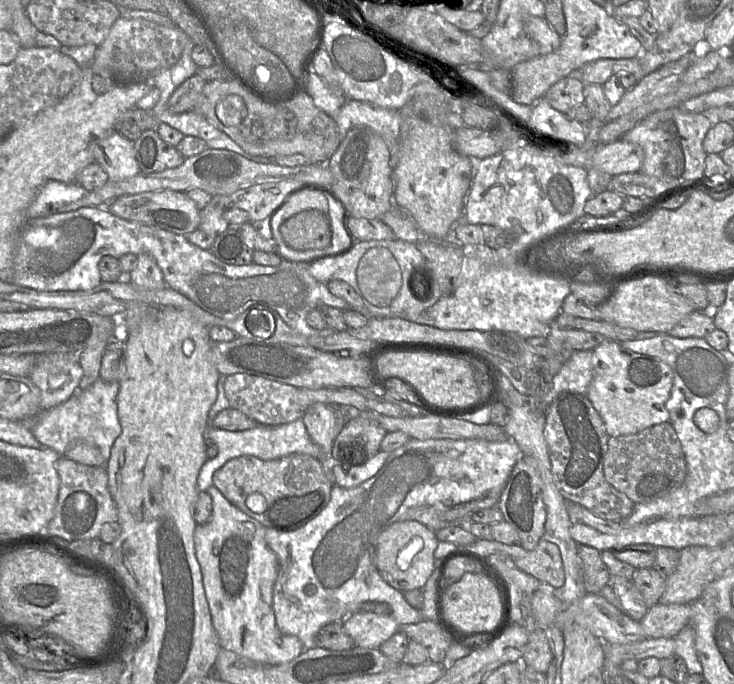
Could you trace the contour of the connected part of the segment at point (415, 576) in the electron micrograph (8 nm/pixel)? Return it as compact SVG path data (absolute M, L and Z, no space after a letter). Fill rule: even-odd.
M418 521L395 522L385 528L376 542L376 566L383 579L399 591L422 589L435 569L436 532Z

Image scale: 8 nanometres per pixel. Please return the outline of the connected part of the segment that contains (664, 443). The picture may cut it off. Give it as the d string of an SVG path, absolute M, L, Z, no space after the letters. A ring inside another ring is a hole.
M664 422L633 434L610 437L603 473L608 483L634 503L652 502L678 488L685 480L687 466L675 429Z

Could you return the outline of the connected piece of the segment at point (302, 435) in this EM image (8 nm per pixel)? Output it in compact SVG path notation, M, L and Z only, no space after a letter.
M221 375L217 382L217 399L209 411L206 427L206 438L213 440L217 444L218 454L215 458L208 459L202 466L197 478L199 491L207 491L207 489L213 485L214 473L229 460L240 456L254 456L263 460L273 460L298 453L307 454L320 460L320 454L322 454L322 452L311 440L302 418L281 425L258 425L248 430L230 431L215 427L214 419L217 414L224 409L231 408L225 395L224 381L225 376Z

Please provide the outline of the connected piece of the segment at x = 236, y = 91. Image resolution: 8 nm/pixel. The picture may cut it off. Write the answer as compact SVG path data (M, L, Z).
M230 77L227 80L207 82L194 110L214 127L227 134L249 154L270 157L272 163L281 166L294 167L313 163L327 163L341 142L337 125L332 117L317 108L312 98L305 91L299 91L287 102L271 105L255 97Z

